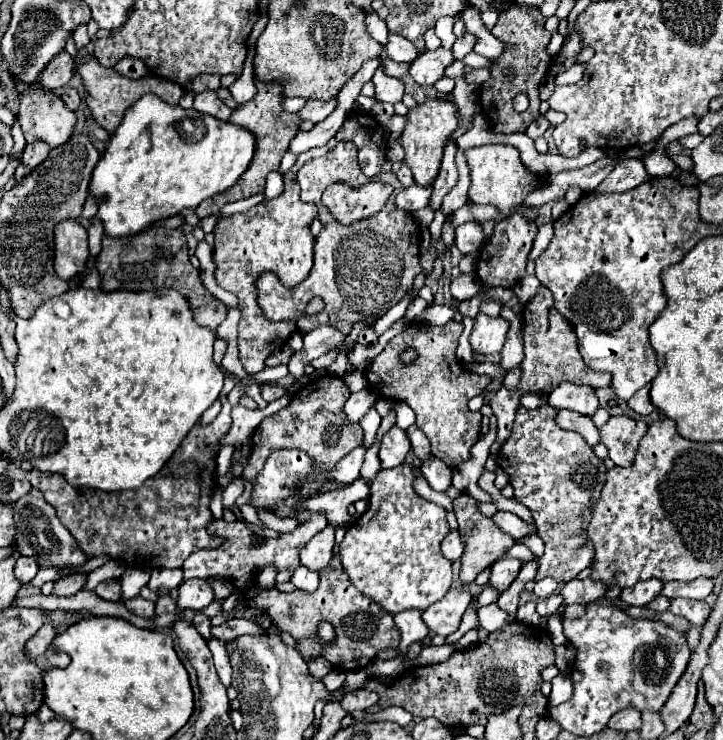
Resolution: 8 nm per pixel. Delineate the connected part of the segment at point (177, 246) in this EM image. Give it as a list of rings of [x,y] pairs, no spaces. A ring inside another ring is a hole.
[[[158,225],[146,227],[138,235],[130,239],[112,239],[106,237],[102,239],[102,251],[96,257],[96,269],[100,271],[102,277],[102,289],[106,291],[116,291],[116,289],[126,289],[126,291],[152,291],[152,289],[176,289],[184,297],[190,299],[190,305],[196,313],[196,321],[204,327],[218,329],[218,325],[226,317],[226,305],[222,301],[216,301],[202,285],[198,277],[198,269],[192,267],[188,259],[188,243],[186,235],[180,229],[164,229]],[[154,247],[162,247],[166,253],[170,253],[174,259],[158,259],[154,255]]]

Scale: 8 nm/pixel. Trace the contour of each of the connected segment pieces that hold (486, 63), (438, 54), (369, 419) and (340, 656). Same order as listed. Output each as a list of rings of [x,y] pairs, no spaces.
[[[474,52],[469,53],[462,61],[464,61],[466,66],[472,69],[488,68],[493,63],[492,60],[486,59]]]
[[[440,47],[436,51],[424,51],[410,65],[410,75],[418,85],[434,85],[438,79],[444,77],[444,71],[452,61],[454,57],[448,49]]]
[[[372,407],[372,409],[358,421],[358,425],[364,429],[364,443],[362,443],[362,445],[366,445],[366,449],[370,449],[370,447],[376,443],[376,431],[378,431],[378,427],[380,427],[380,415],[378,415],[378,411]]]
[[[334,553],[328,567],[322,569],[318,575],[320,575],[320,585],[314,593],[304,593],[304,591],[278,593],[276,589],[270,589],[270,591],[260,591],[254,601],[260,611],[264,611],[266,607],[272,623],[288,631],[294,639],[314,635],[314,627],[320,619],[330,621],[336,629],[338,643],[334,643],[334,647],[330,647],[330,651],[326,651],[324,657],[336,669],[342,669],[342,671],[362,669],[376,657],[378,651],[386,647],[392,647],[392,649],[398,647],[400,631],[394,625],[394,617],[348,583],[348,579],[340,573],[338,553]]]

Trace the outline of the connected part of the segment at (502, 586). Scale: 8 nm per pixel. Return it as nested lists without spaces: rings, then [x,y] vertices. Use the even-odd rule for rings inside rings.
[[[502,557],[492,565],[492,573],[490,573],[490,587],[498,589],[498,591],[506,591],[506,587],[510,587],[510,583],[516,579],[518,571],[522,567],[520,559],[512,559],[512,557]]]

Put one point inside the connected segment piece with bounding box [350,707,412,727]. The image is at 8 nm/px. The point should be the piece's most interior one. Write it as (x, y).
(397, 714)

